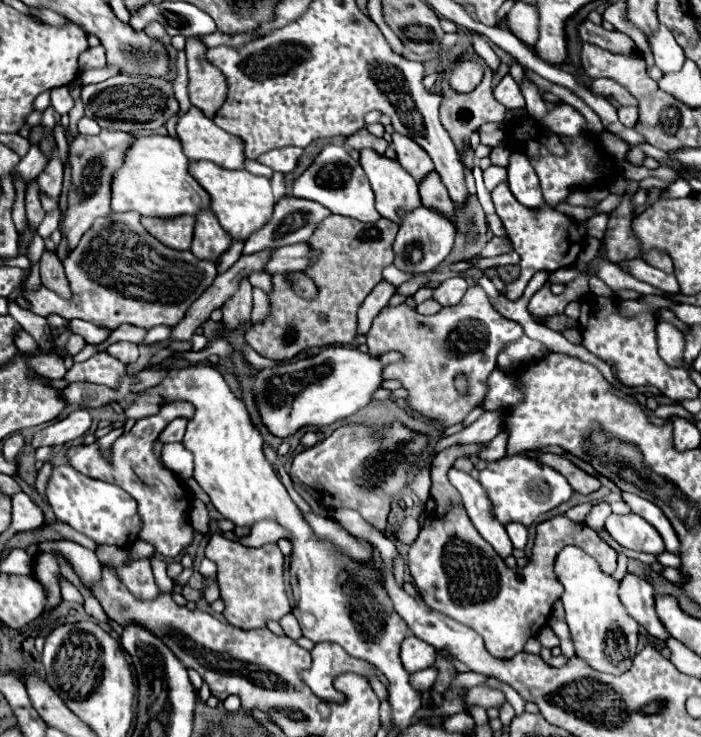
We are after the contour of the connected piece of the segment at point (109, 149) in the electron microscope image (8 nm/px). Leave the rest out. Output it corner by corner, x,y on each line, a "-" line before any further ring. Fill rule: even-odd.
101,130
99,136
75,136
69,140
69,162
71,162
71,188
67,196
67,210
63,212
61,228
69,250
73,250
81,236
91,228
95,218
111,214
111,172
123,162
125,146
135,138
125,132

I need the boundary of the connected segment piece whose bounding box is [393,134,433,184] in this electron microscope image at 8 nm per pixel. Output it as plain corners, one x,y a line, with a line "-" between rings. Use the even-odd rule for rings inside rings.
393,134
393,148
397,152
399,164
417,180
417,184
433,170
433,164
427,152
423,152
423,148
419,148
411,138

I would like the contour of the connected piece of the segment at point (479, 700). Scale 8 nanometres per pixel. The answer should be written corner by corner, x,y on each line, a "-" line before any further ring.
473,686
467,690
465,700
467,700
465,712
469,712
469,704
479,704
483,708
489,708
489,706
499,708
505,702
505,696
503,696
503,692
489,688
489,686

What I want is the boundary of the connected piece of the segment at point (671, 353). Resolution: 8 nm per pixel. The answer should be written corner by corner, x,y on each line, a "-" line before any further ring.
657,322
657,342
659,356
667,364
679,366
683,362
683,332
673,322

